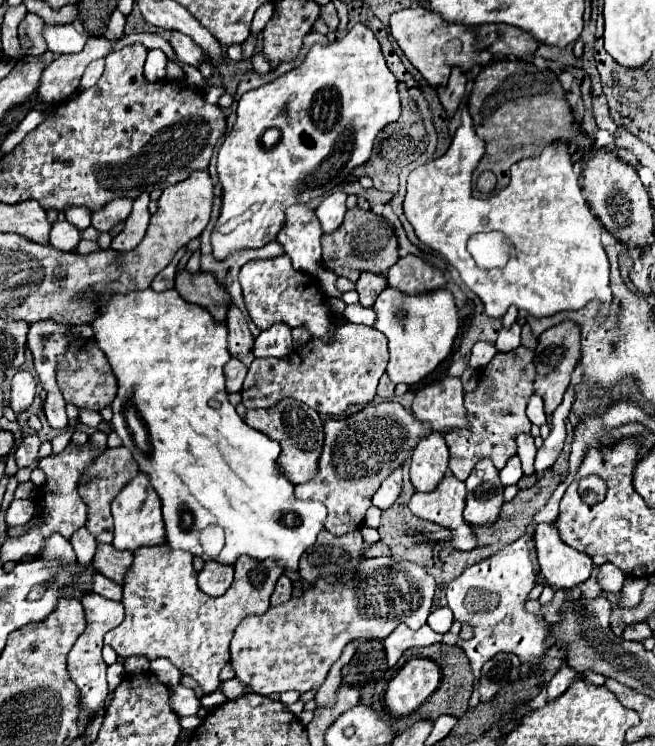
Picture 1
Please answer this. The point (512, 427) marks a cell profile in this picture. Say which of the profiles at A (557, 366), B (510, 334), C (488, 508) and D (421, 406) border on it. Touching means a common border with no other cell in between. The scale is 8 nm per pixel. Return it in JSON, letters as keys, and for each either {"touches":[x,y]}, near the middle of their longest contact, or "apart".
{"A":{"touches":[536,371]},"B":{"touches":[511,350]},"C":{"touches":[479,462]},"D":{"touches":[466,416]}}

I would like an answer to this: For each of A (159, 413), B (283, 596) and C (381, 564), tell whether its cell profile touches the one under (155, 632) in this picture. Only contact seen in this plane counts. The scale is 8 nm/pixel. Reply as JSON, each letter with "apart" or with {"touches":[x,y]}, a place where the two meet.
{"A":{"touches":[260,559]},"B":{"touches":[274,588]},"C":{"touches":[238,625]}}

